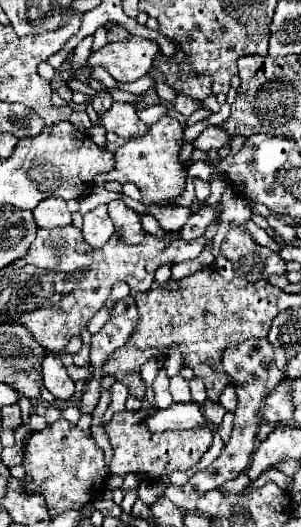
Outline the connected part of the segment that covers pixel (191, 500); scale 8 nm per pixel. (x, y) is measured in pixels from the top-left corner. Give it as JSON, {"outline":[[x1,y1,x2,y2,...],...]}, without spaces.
{"outline":[[258,338,258,340,246,340,240,342,240,346,236,348,236,344,230,344,224,352,222,358,224,370,230,376,230,382,236,384,236,392,238,392,238,400,240,406,234,412,234,428,232,428,232,436,230,442,226,444,224,452,214,460,214,464,210,464,206,470,200,470,198,474,194,474,184,488,174,488,172,484,166,486,158,486,158,484,140,484,138,488,138,498,146,504,156,502,160,496,170,498,174,504,178,504,178,508,182,510,194,510,196,508,196,500,208,492,214,490,218,486,222,486,226,480,236,478,238,474,242,474,250,462,250,454,254,452,254,440,256,440,256,432,262,424,262,404,266,400,266,396,278,386,278,382,284,378,284,374,276,368,274,364,274,350,270,346,270,342,266,338]]}

